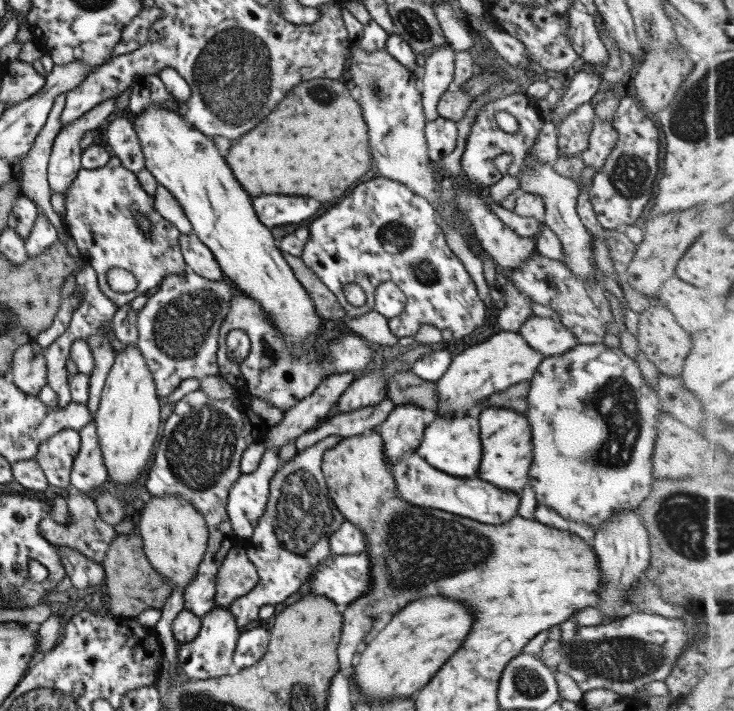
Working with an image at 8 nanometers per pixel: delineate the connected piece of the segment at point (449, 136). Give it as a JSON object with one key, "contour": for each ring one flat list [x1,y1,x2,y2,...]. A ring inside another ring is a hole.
{"contour":[[437,117,426,121,424,126,425,145,427,145,427,156,433,164,442,160,453,148,457,134,456,121]]}

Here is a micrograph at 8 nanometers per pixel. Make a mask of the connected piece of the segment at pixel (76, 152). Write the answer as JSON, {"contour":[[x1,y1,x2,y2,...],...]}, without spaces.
{"contour":[[111,96,91,110,81,114,75,121,63,125,53,139,47,163,46,180,51,193,64,194,73,182,80,166,81,147,79,139,87,130,93,130,115,110,117,96]]}

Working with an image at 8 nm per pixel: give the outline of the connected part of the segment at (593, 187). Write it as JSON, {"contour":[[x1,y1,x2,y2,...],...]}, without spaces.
{"contour":[[621,97,611,126,617,133,615,146,605,157,603,165,592,176,588,199,597,222,605,230,617,230,627,224,639,224,643,208,653,194,652,184,657,176,659,142,652,119,647,118,636,98]]}

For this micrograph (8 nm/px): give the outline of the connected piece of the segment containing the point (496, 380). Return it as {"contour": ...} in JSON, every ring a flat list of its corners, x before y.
{"contour":[[499,331,451,358,449,367,434,382,437,393,435,414,464,416,472,414,481,400,489,395,505,390,509,386,532,380,539,362,545,355,533,350,517,332]]}

